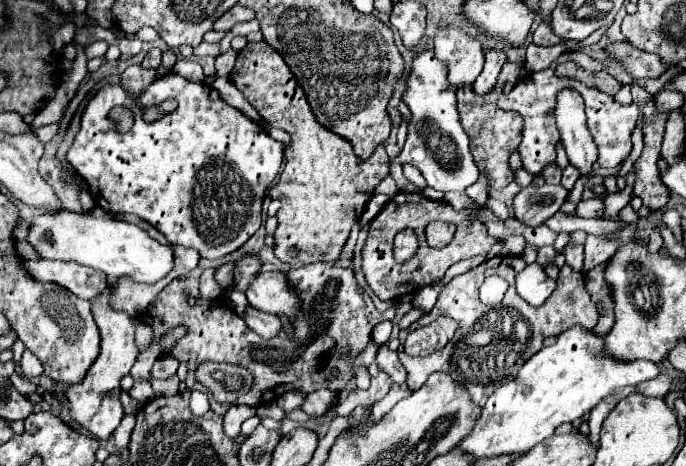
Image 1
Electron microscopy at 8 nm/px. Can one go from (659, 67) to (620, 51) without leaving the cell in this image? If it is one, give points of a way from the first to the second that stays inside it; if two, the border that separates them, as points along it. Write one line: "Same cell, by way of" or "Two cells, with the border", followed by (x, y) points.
Same cell, by way of (638, 61)

